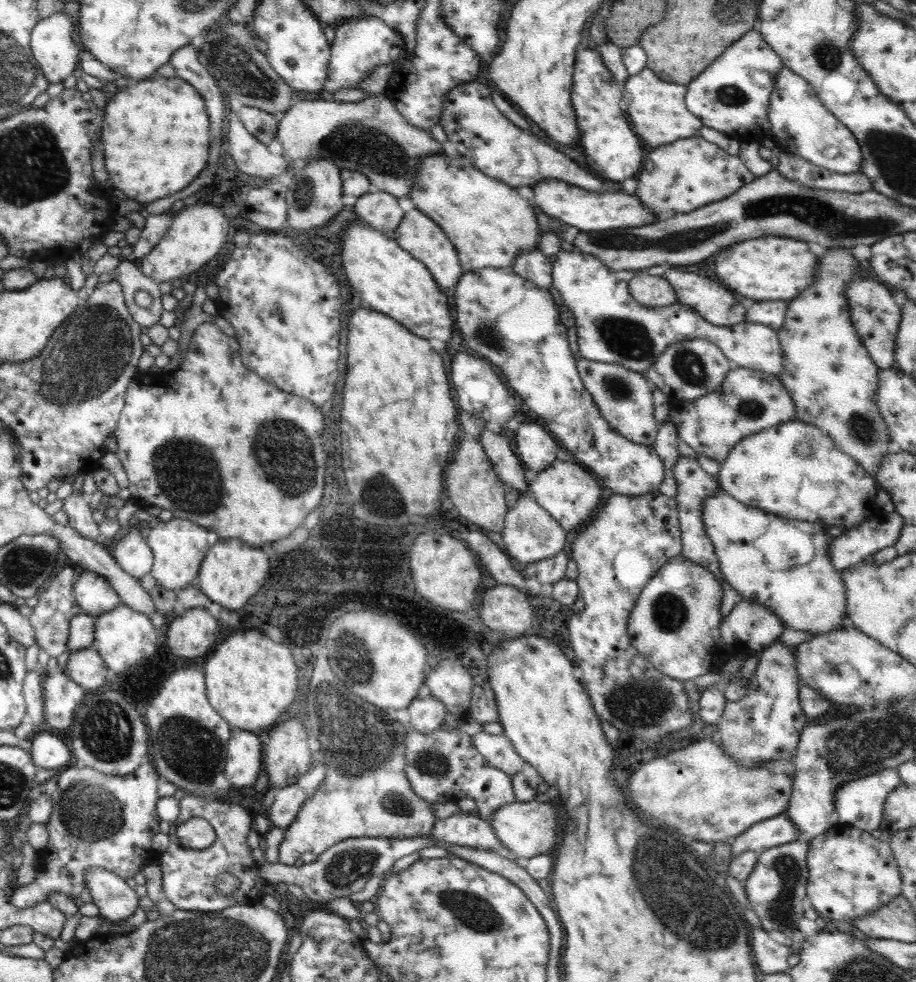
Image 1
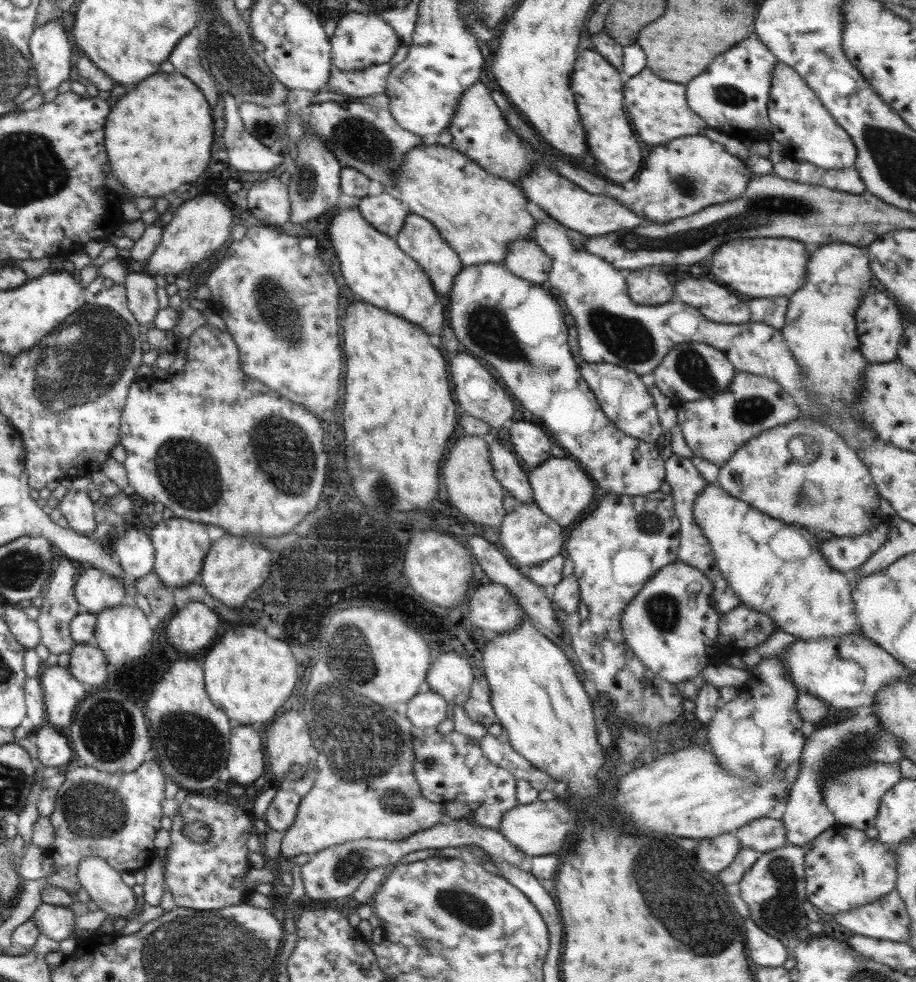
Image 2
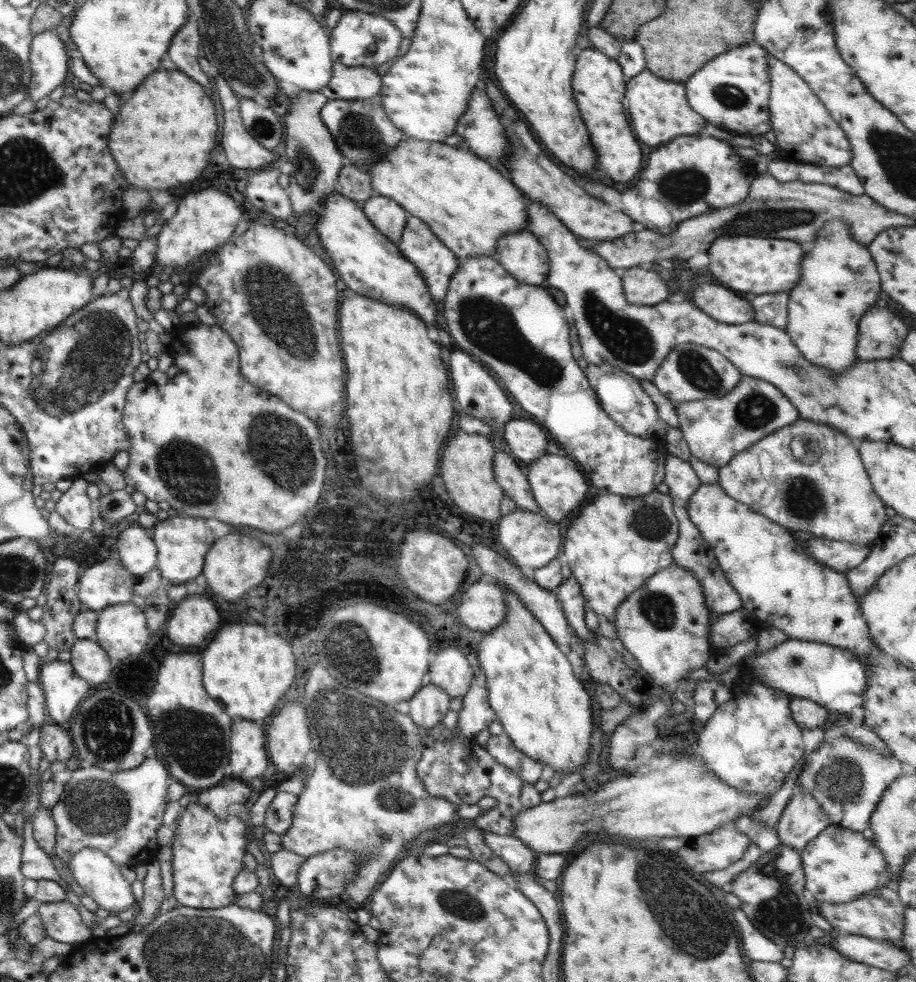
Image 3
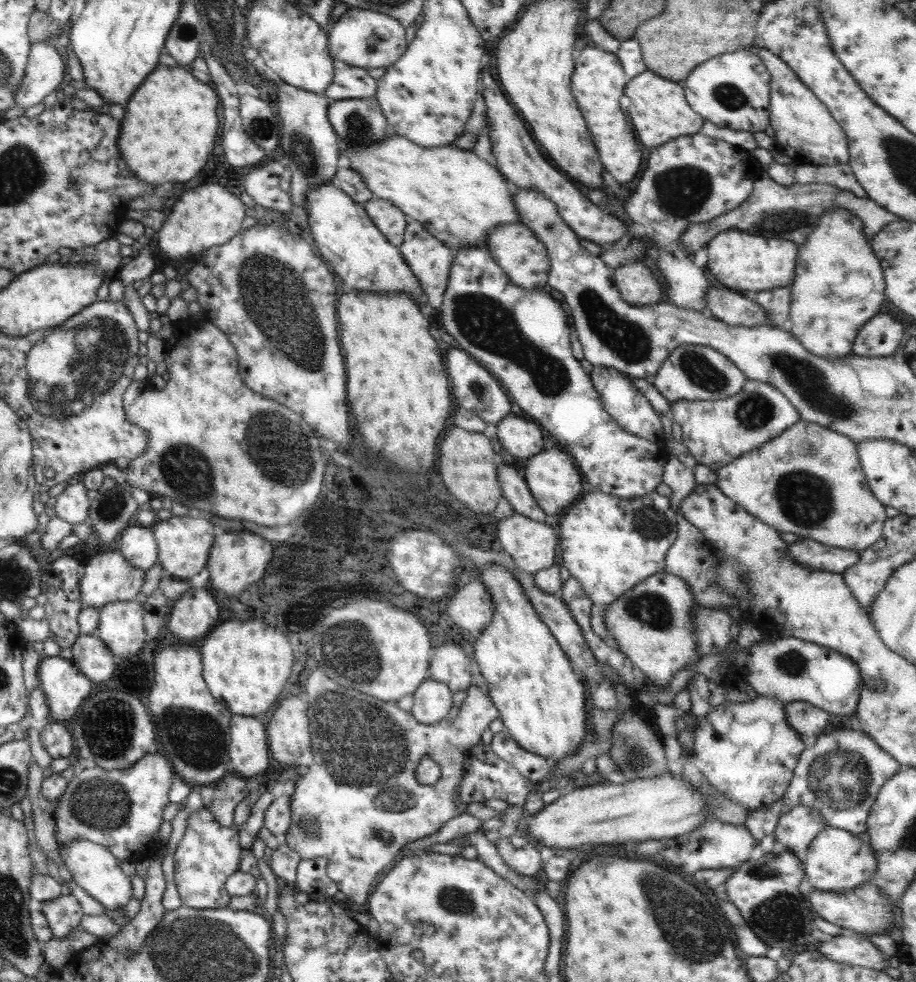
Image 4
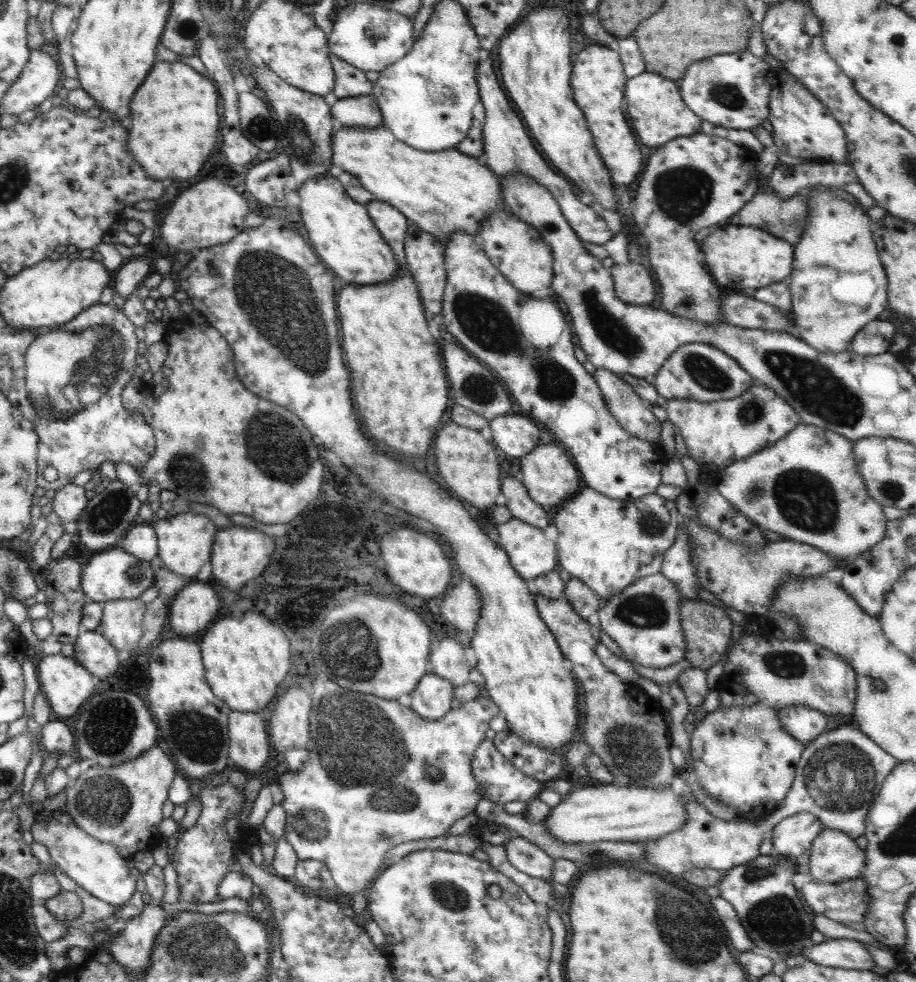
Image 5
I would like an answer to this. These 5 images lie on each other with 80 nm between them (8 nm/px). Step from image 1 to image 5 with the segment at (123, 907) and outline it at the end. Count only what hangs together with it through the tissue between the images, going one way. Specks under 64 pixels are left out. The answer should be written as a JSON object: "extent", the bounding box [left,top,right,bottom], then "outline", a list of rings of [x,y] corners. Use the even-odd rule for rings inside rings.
{"extent":[28,809,136,904],"outline":[[[56,809],[54,816],[47,823],[35,823],[28,834],[29,841],[44,844],[50,853],[51,860],[57,869],[67,874],[84,890],[92,896],[108,902],[108,904],[124,904],[130,900],[135,892],[136,877],[128,869],[128,862],[120,856],[119,850],[109,842],[99,841],[97,838],[86,834],[78,824],[74,824],[68,813],[62,809]]]}

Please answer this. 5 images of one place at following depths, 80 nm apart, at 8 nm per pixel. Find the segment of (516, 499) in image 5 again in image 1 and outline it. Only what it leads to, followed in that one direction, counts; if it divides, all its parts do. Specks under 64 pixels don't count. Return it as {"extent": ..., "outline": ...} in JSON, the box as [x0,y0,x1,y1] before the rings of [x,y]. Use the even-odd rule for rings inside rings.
{"extent":[478,425,529,493],"outline":[[[487,425],[478,438],[494,472],[505,485],[515,488],[520,493],[527,492],[529,485],[524,475],[526,467],[510,449],[510,442],[506,437],[496,434],[496,430],[498,429],[492,425]]]}

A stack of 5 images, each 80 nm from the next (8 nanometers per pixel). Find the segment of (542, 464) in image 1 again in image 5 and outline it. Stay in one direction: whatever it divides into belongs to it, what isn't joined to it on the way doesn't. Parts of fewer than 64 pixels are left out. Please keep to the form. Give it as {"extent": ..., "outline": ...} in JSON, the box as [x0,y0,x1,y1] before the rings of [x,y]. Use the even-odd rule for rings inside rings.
{"extent":[489,413,542,458],"outline":[[[509,413],[502,418],[493,418],[489,427],[493,443],[508,456],[520,458],[542,443],[541,425],[524,414]]]}

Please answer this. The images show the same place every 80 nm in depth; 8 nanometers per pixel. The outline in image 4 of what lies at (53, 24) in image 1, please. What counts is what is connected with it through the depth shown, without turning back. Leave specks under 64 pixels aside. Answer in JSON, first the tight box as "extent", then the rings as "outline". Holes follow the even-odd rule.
{"extent":[14,39,67,109],"outline":[[[50,39],[31,45],[22,86],[14,94],[14,103],[27,109],[43,102],[56,91],[67,76],[66,62]]]}

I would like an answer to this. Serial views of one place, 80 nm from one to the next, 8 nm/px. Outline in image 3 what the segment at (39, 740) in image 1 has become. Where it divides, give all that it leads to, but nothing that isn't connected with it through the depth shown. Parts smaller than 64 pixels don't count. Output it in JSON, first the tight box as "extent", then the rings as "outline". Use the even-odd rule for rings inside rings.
{"extent":[39,722,74,763],"outline":[[[52,722],[41,726],[39,746],[42,757],[50,763],[66,762],[71,756],[74,756],[72,753],[73,740],[70,734]]]}

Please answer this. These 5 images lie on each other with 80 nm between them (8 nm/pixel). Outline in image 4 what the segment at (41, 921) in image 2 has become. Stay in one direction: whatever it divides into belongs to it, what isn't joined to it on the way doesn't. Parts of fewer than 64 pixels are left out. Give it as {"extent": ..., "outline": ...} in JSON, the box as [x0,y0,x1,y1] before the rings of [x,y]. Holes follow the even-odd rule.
{"extent":[41,891,84,938],"outline":[[[69,891],[59,897],[45,900],[41,911],[47,918],[53,938],[65,938],[80,925],[84,915],[82,907]]]}

